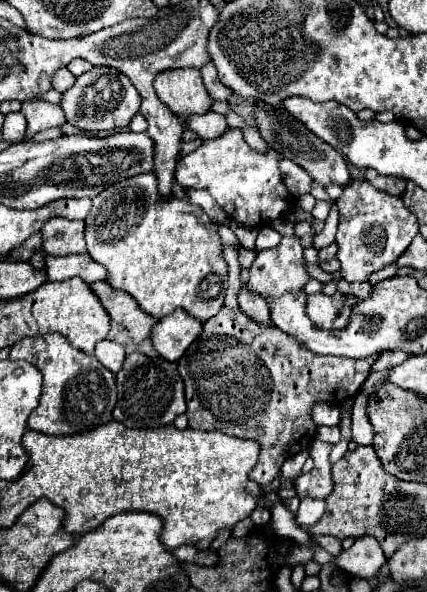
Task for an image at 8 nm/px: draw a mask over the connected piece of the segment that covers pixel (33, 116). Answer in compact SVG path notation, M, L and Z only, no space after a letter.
M26 100L26 102L22 102L22 110L20 112L28 120L26 140L32 140L34 134L38 134L42 130L66 124L62 108L56 106L56 104L44 102L44 100Z

